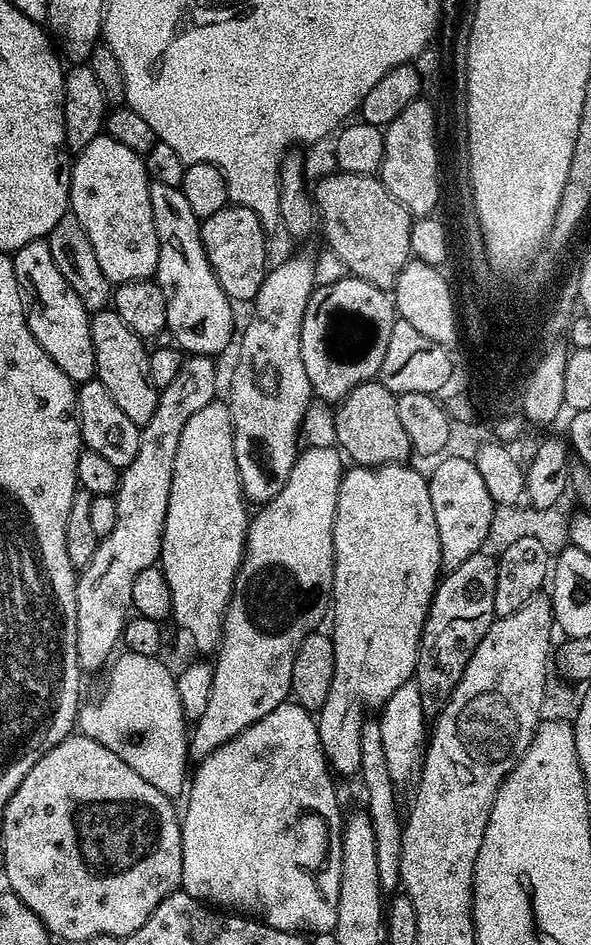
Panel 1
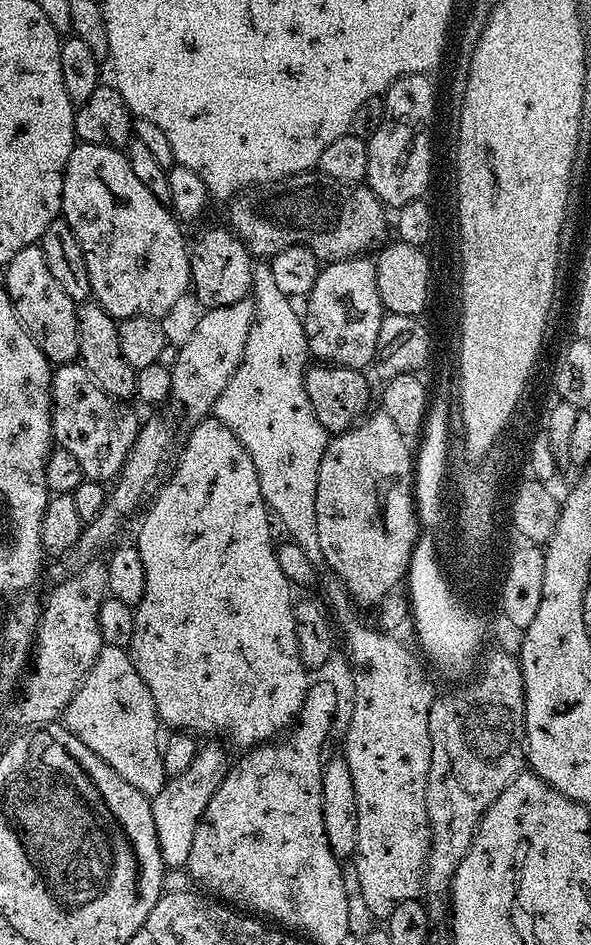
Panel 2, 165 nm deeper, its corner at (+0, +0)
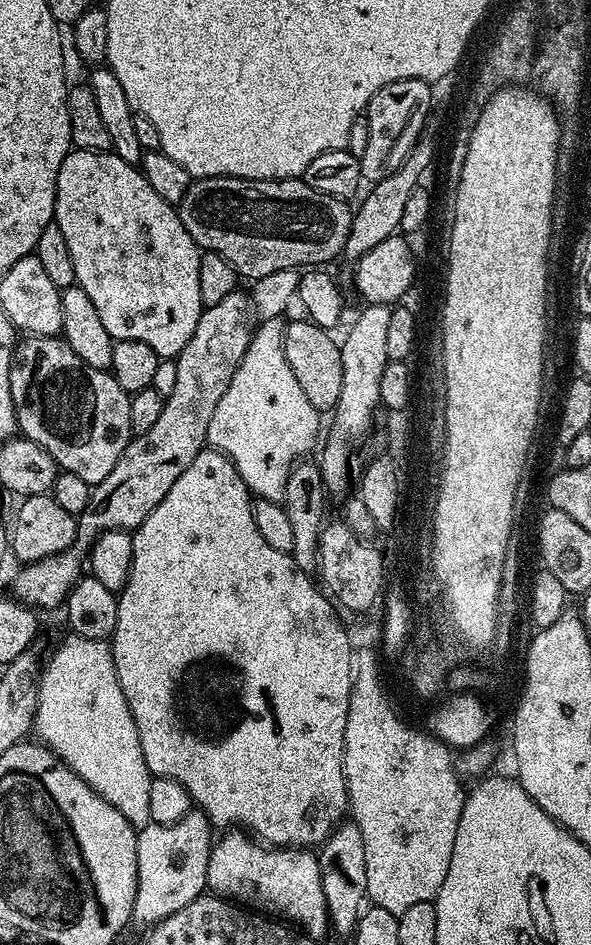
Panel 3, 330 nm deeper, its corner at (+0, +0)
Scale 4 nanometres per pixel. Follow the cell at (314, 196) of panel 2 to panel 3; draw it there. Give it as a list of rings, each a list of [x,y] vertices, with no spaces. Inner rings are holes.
[[[202,176],[193,179],[192,184],[182,198],[182,202],[178,205],[178,211],[182,226],[186,226],[190,238],[194,238],[194,242],[201,250],[216,252],[236,271],[237,277],[244,279],[245,276],[248,282],[255,282],[266,278],[266,274],[274,274],[274,270],[299,269],[300,264],[308,264],[304,266],[328,266],[328,263],[335,256],[339,257],[346,246],[346,238],[350,234],[350,226],[352,225],[353,209],[351,207],[347,208],[344,204],[347,203],[341,197],[322,194],[304,183],[303,179],[300,178],[291,180],[243,180],[237,176]]]

